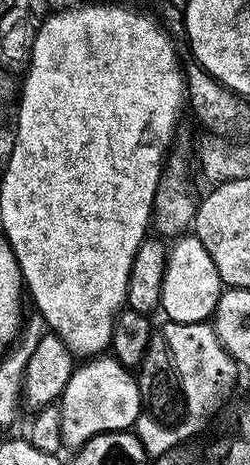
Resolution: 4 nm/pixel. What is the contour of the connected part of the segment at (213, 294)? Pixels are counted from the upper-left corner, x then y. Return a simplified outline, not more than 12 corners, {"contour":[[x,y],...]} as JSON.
{"contour":[[203,243],[169,247],[161,311],[173,322],[210,320],[223,284]]}

